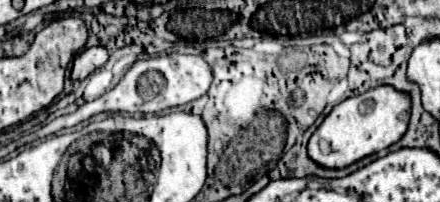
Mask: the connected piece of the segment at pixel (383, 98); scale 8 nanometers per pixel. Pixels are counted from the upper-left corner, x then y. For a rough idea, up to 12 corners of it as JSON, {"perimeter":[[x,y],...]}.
{"perimeter":[[409,95],[349,97],[311,135],[309,159],[345,169],[405,135]]}

